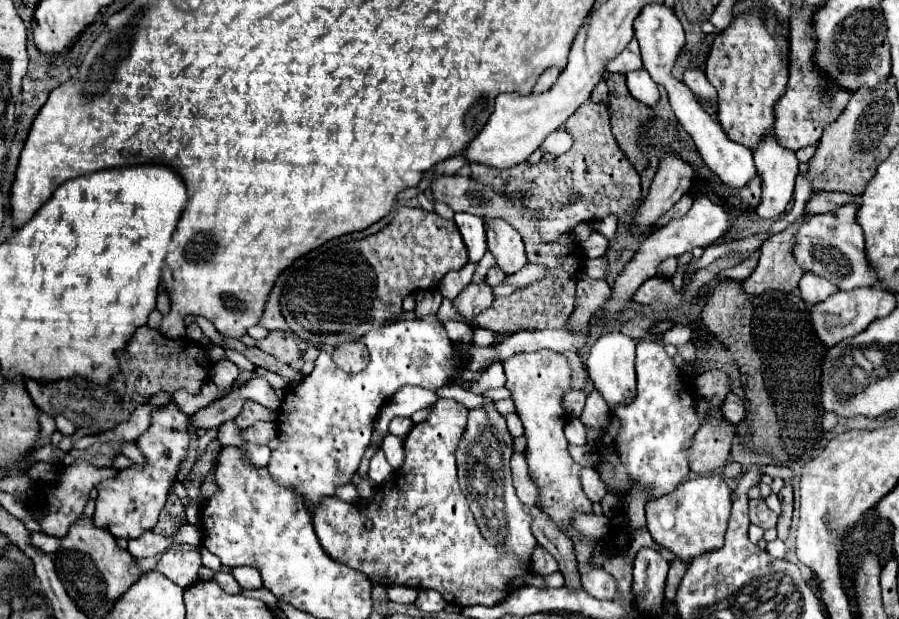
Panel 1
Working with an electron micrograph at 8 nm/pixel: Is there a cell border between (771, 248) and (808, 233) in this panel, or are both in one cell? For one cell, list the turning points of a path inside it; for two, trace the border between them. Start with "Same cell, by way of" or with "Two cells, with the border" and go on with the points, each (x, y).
Two cells, with the border (796, 260), (793, 258), (793, 244), (796, 242), (797, 228), (800, 228), (801, 224), (804, 224), (805, 220), (811, 217), (811, 214)

